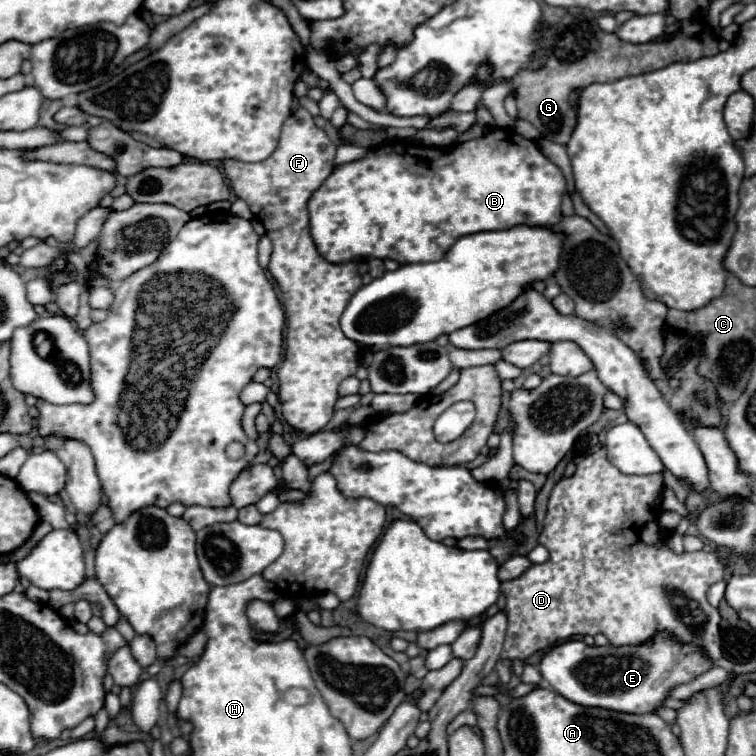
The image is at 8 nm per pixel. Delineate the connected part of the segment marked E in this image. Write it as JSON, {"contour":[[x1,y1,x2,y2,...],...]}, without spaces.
{"contour":[[665,630,631,646,589,646,583,640,567,640,553,646,541,660,541,676,569,702,625,714,655,714,669,698,669,690,711,668,713,660,703,646,681,642]]}

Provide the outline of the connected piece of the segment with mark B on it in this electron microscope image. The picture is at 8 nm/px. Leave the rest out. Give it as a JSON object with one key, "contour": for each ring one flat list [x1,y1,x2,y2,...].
{"contour":[[495,128,487,132,481,138,459,142,451,146,451,150,441,150,435,146,415,146,409,142,387,142,381,148,371,148,365,152,363,158,335,166,329,178,313,192,313,196,307,202,309,208,309,228,311,228,311,238,319,250,319,254,331,262,331,264,343,264,343,262,359,262,359,260,395,260,399,264,411,264,411,262,431,262,431,260,441,260,449,248,455,244,457,238,483,232,483,230,505,230,517,224,531,224,531,226,547,226,553,228,555,224,561,222,561,198,565,194,565,178,551,160,543,156,539,146,533,140,525,140,511,128]]}

